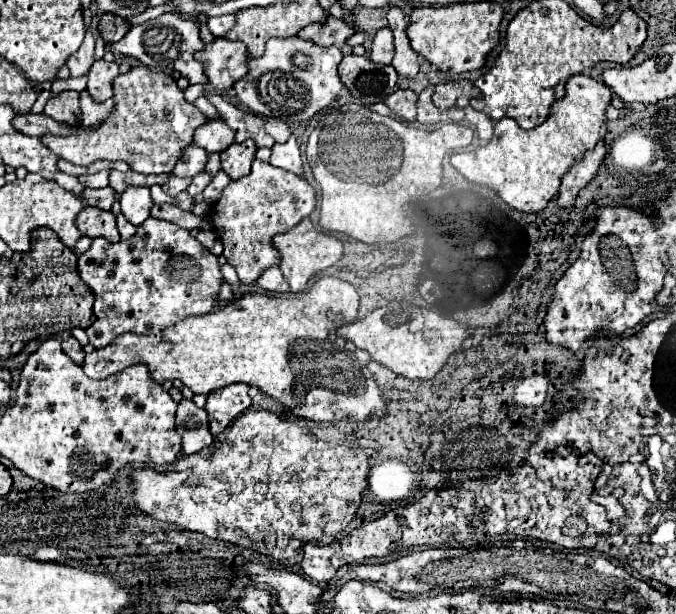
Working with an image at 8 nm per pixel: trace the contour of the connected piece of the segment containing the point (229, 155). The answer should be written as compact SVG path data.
M252 139L244 141L244 143L234 143L232 147L228 147L224 153L220 153L222 159L222 171L234 181L240 179L244 175L250 173L250 165L254 161L256 155L256 143Z

